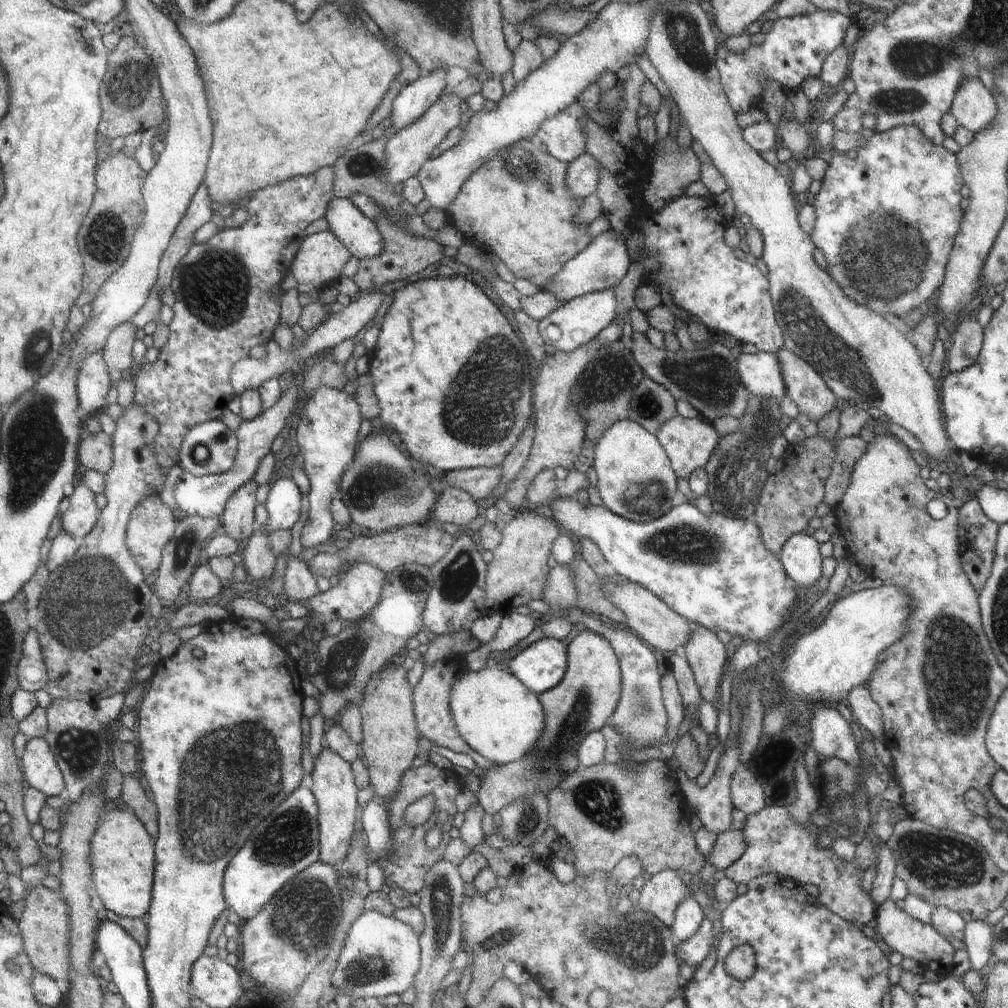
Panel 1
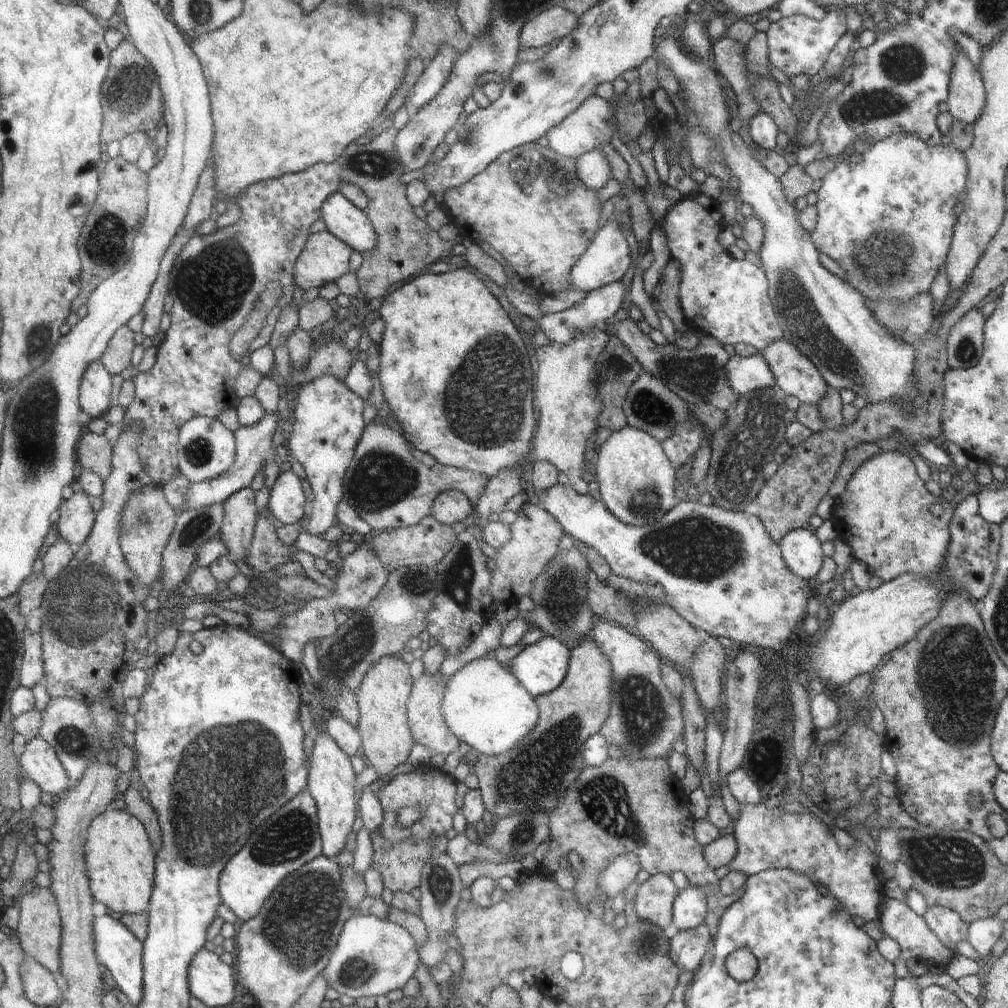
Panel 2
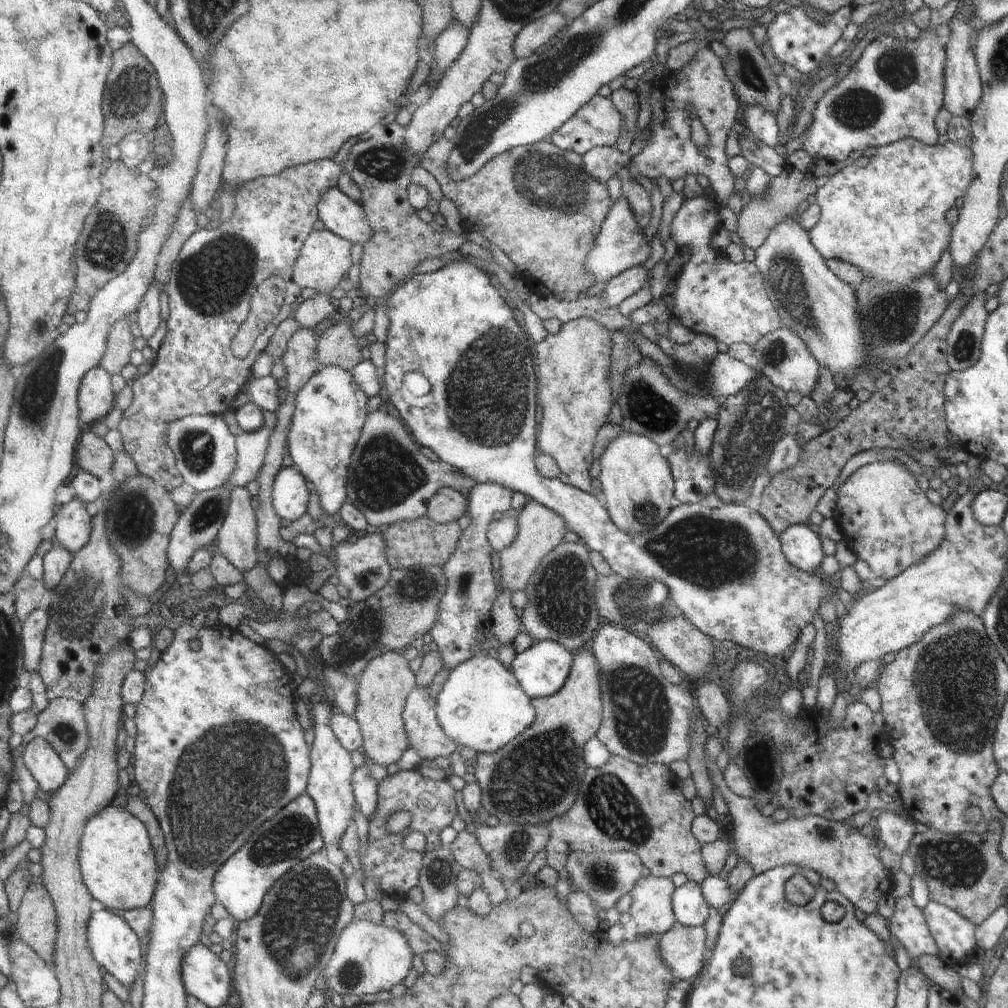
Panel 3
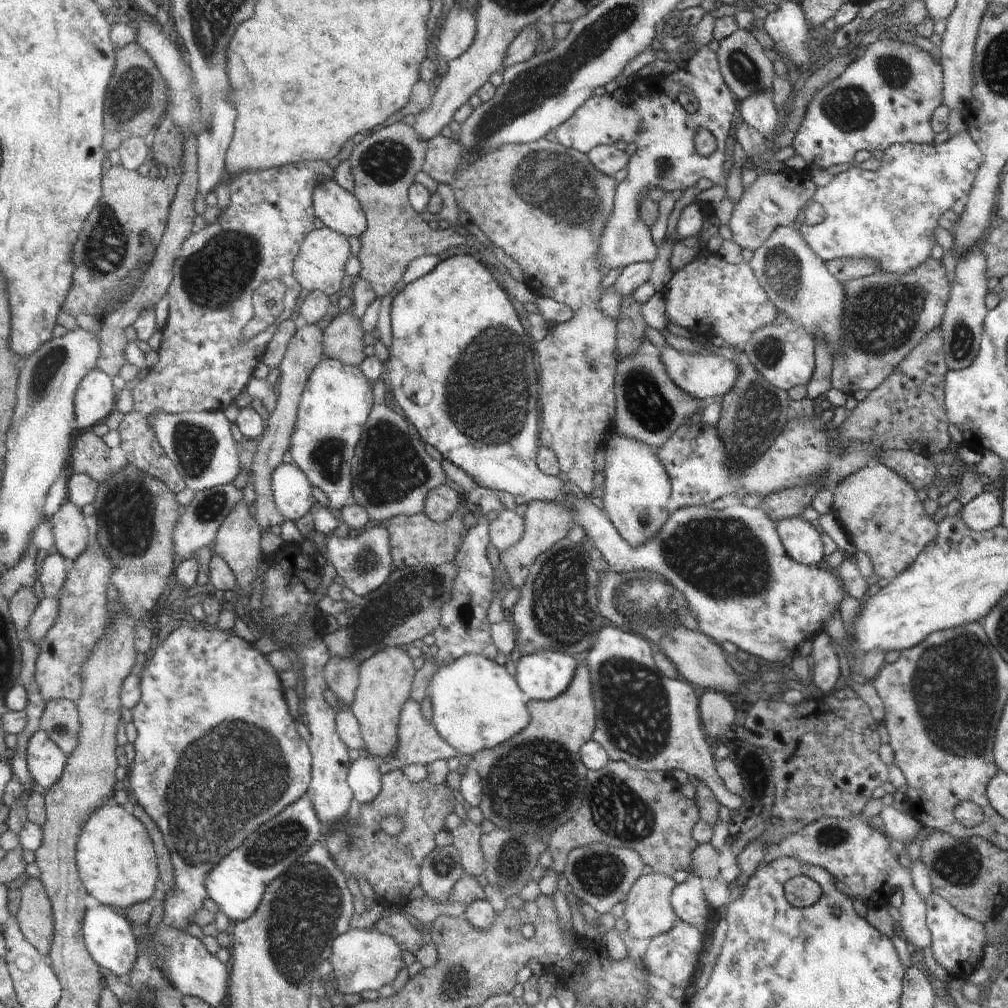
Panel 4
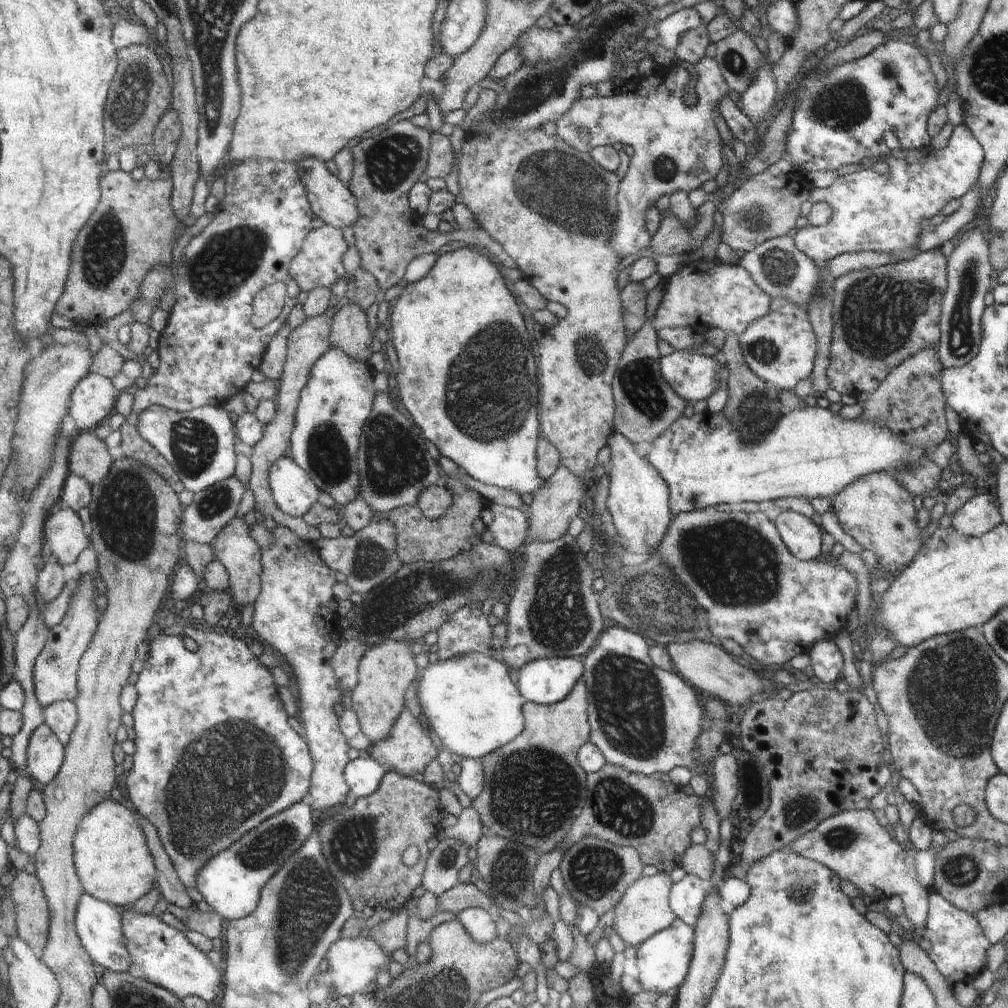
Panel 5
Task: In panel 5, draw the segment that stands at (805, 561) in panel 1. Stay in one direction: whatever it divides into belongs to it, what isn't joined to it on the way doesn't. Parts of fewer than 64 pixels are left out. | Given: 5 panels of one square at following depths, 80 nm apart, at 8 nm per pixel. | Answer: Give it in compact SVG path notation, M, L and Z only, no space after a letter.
M788 509L781 512L774 523L793 555L804 561L816 559L820 552L822 532L810 517Z

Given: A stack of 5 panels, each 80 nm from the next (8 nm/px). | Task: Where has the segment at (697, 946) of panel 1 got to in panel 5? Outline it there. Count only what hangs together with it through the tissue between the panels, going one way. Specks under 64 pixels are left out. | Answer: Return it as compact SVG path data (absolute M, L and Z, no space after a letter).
M676 917L667 929L652 935L644 941L637 949L637 969L639 976L638 982L650 997L656 992L659 994L672 994L680 988L687 980L687 974L690 972L691 958L694 956L695 929L688 926L683 919Z

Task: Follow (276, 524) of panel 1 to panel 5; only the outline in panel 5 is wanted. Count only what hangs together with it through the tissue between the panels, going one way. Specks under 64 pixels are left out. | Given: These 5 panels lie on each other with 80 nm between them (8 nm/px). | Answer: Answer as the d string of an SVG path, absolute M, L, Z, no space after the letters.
M292 457L272 464L268 482L275 503L285 515L303 516L320 496L319 487Z

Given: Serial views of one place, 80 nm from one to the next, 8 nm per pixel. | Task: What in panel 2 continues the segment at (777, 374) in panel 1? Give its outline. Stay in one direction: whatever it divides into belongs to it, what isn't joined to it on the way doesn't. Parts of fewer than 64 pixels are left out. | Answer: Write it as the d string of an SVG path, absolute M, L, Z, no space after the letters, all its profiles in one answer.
M760 353L749 357L730 356L725 369L729 385L739 395L776 385L770 364Z

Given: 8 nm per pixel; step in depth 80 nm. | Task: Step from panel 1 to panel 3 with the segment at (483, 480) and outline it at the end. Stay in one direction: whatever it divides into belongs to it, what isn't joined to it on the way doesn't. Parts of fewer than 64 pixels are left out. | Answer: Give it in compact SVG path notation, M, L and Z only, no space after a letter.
M380 406L374 411L369 411L361 435L351 454L345 486L347 501L362 511L369 526L391 525L396 521L413 521L423 517L426 514L426 502L442 487L460 491L468 499L467 494L476 483L469 476L456 474L444 461L428 459L420 449L421 446L401 419L389 414Z

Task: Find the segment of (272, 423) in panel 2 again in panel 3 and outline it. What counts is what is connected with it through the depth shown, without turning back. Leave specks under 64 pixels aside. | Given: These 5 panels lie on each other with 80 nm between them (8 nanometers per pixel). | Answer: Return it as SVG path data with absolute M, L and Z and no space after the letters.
M263 426L257 431L251 433L244 431L237 436L239 464L224 487L231 490L234 486L244 487L246 483L255 480L264 460L271 430Z

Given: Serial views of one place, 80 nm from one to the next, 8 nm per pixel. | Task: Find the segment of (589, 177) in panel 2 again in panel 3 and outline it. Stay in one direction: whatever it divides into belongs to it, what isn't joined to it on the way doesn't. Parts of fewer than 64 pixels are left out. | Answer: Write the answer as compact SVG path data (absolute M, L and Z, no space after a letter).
M597 146L582 155L587 171L600 182L608 182L620 168L628 166L631 157L614 146Z

